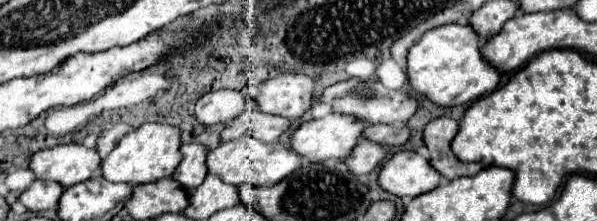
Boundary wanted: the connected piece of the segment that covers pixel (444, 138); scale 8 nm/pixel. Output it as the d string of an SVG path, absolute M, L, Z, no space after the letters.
M438 117L424 127L424 143L430 151L430 163L446 181L464 175L476 175L482 169L480 163L462 163L456 159L450 149L456 131L458 123L450 117Z

